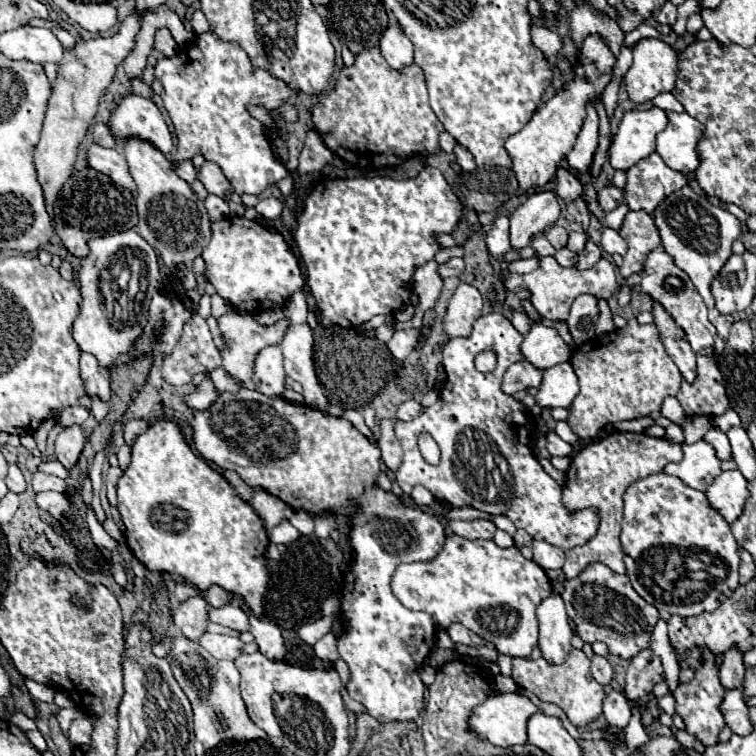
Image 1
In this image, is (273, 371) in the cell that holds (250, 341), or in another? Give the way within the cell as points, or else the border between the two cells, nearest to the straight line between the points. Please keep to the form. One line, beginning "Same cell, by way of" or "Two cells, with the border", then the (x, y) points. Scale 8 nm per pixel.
Two cells, with the border (241, 382), (247, 382), (253, 377), (256, 358), (265, 347), (280, 344)

